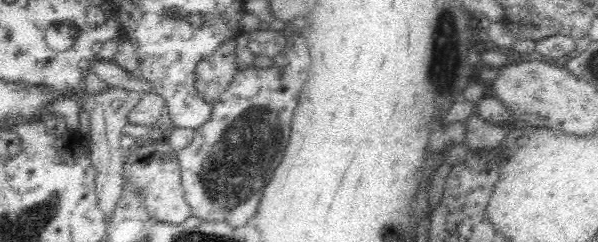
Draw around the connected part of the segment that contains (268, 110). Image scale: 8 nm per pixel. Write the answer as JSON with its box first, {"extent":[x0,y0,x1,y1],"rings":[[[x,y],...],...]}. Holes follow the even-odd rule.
{"extent":[174,32,311,226],"rings":[[[293,32],[287,41],[297,41],[289,47],[295,47],[299,51],[295,51],[295,55],[278,53],[273,58],[275,65],[271,69],[255,69],[253,66],[239,71],[227,91],[223,91],[211,102],[209,119],[194,131],[193,142],[185,149],[174,151],[181,166],[185,200],[192,208],[191,215],[195,218],[201,218],[205,222],[227,220],[227,224],[237,226],[243,225],[249,217],[255,215],[261,191],[273,177],[277,163],[281,163],[283,151],[289,141],[295,101],[298,101],[295,79],[301,77],[303,81],[303,73],[307,73],[307,69],[303,71],[297,65],[297,57],[305,55],[307,65],[311,61],[310,55],[307,55],[307,45],[303,43],[306,39],[301,34]],[[255,151],[257,161],[249,161]]]}

